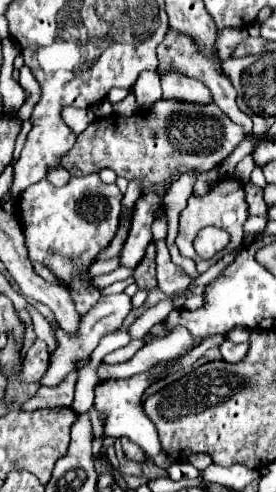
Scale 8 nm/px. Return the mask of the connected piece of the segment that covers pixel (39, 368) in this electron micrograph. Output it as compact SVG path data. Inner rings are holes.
M35 340L23 360L23 380L25 382L39 380L47 372L47 366L49 366L49 348L43 340Z

